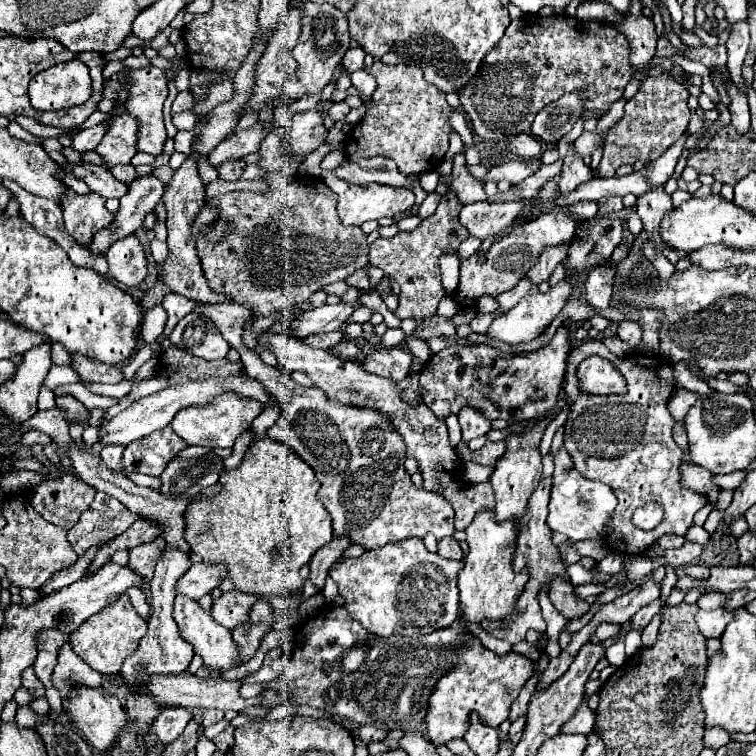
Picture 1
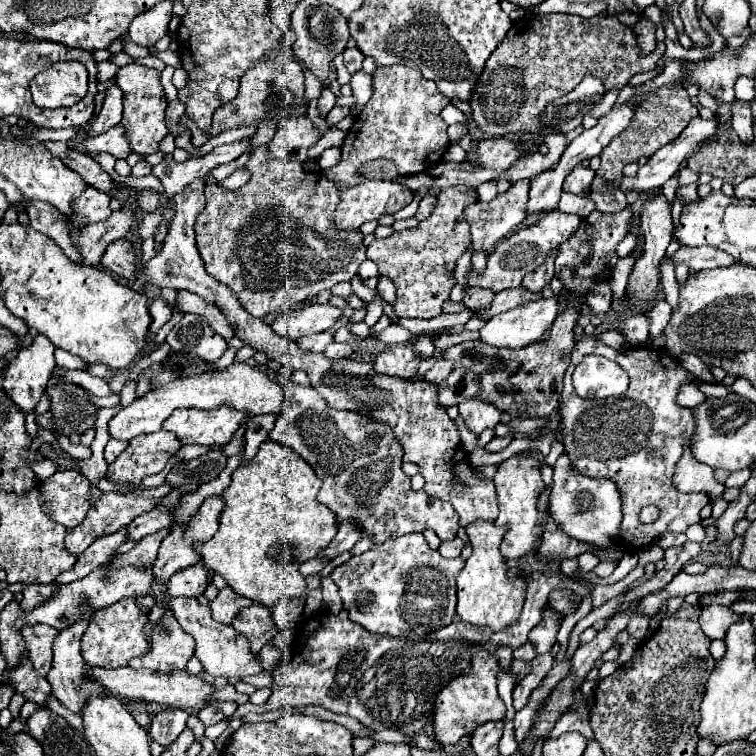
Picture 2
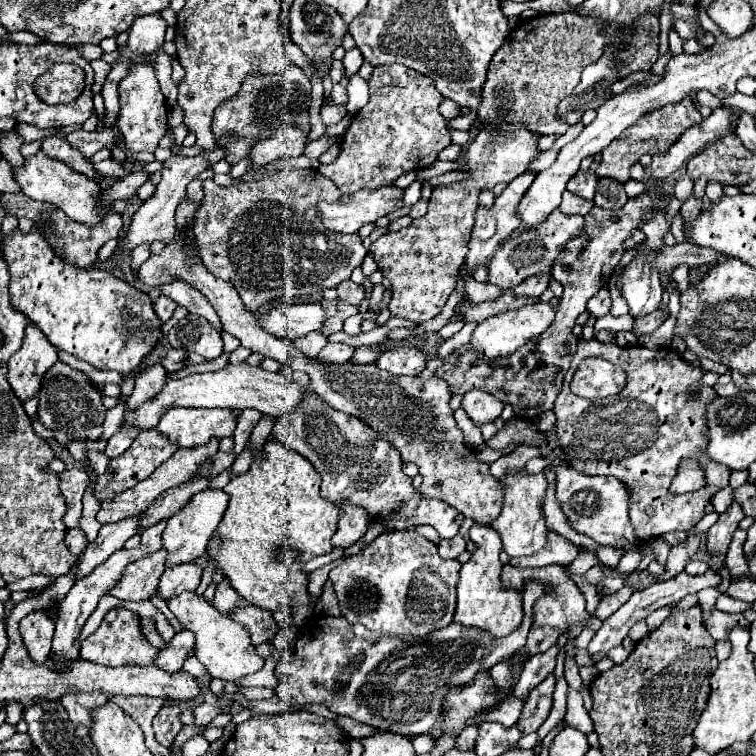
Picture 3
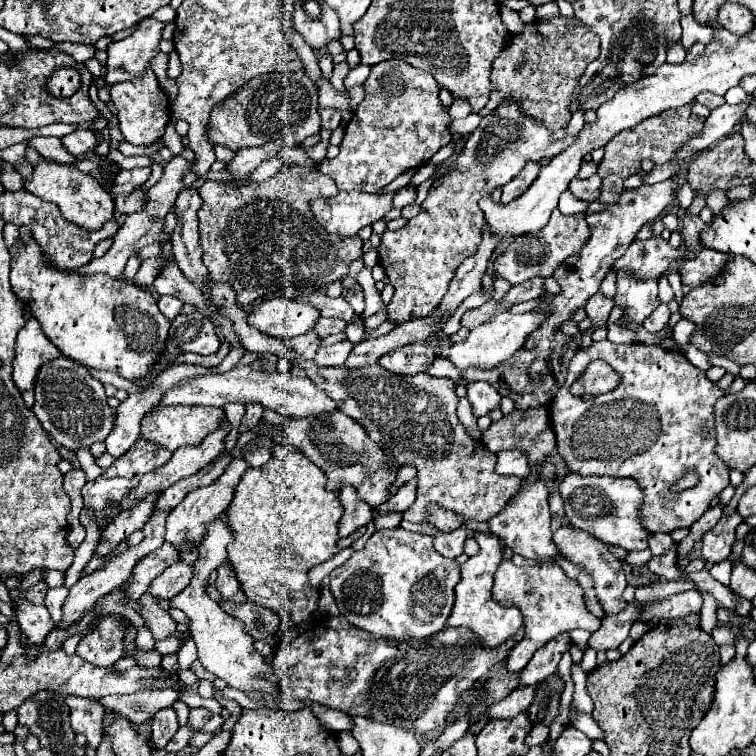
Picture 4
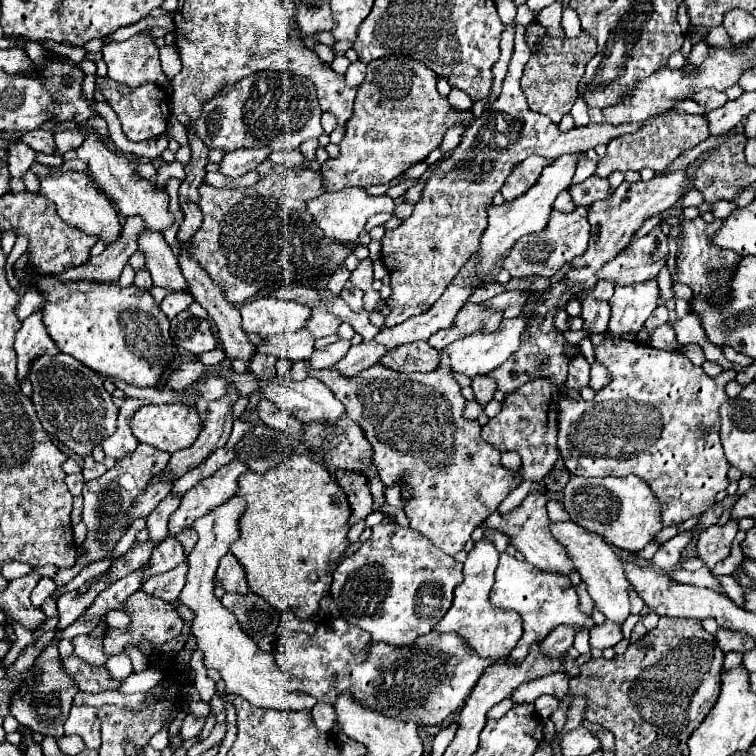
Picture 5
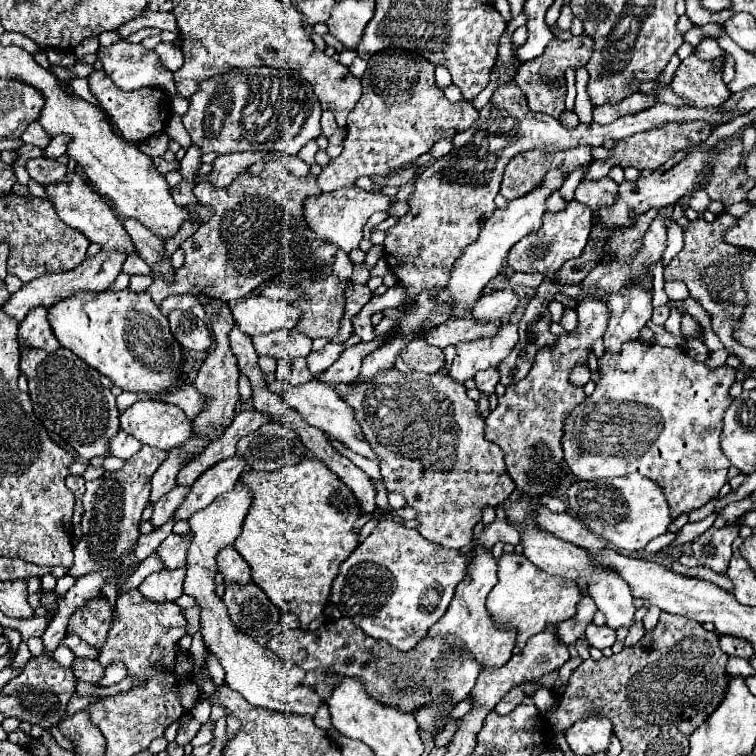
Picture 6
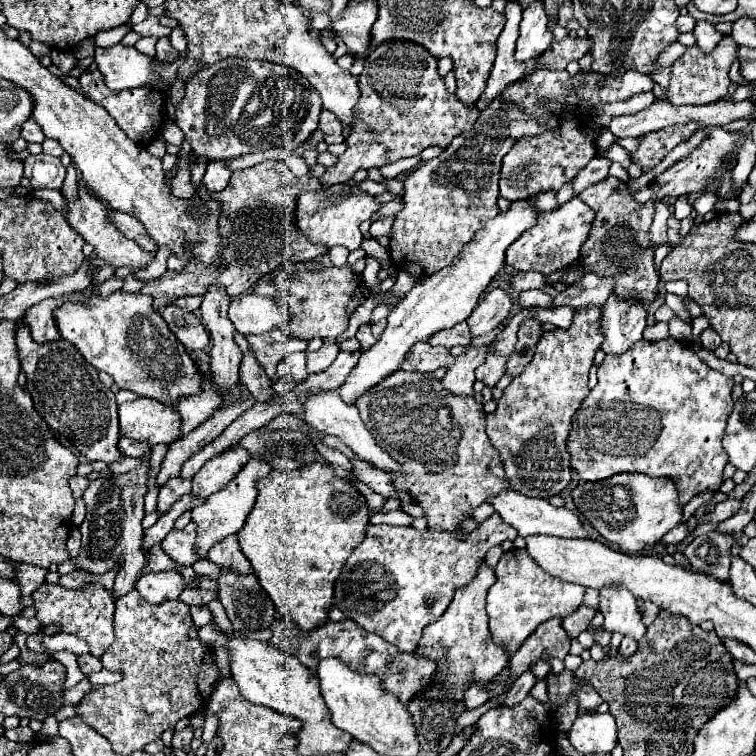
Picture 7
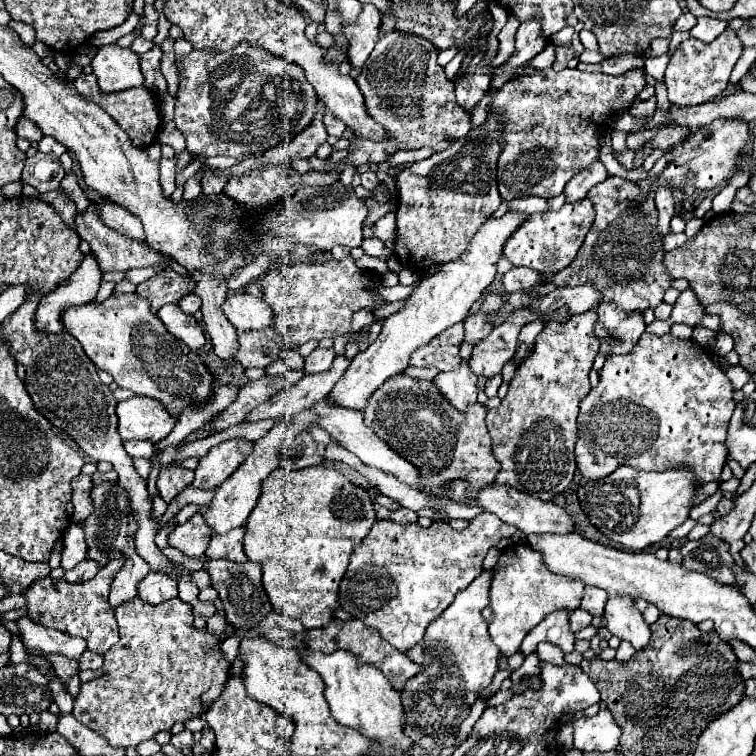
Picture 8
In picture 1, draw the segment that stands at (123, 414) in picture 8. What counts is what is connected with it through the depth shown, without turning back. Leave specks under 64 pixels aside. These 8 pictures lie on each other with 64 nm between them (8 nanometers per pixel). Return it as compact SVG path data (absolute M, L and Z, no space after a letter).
M220 396L220 400L216 400L216 404L208 404L208 408L190 406L176 412L170 426L186 444L198 444L208 448L218 448L218 446L228 448L244 430L248 430L248 426L260 412L262 408L260 404L256 404L256 400L236 400L236 396Z

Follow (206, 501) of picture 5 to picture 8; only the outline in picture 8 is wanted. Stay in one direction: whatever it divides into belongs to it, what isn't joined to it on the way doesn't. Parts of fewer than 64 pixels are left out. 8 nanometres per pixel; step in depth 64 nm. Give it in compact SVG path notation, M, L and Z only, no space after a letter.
M230 438L210 448L206 456L200 458L196 466L196 488L216 488L220 486L242 462L248 454L252 454L254 442L248 438Z

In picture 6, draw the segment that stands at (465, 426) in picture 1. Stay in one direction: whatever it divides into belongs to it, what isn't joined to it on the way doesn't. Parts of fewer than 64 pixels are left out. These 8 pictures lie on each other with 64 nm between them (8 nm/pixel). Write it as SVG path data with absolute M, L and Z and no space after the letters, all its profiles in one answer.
M490 366L490 368L486 368L486 370L476 372L474 380L476 380L476 384L478 384L478 390L480 390L480 392L492 394L492 392L494 392L494 388L496 388L496 384L498 384L498 380L500 380L498 366Z

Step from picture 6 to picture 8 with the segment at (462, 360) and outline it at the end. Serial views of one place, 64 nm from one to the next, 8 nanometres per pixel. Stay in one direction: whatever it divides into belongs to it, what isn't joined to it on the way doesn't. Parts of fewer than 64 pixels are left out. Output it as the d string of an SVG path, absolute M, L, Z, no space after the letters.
M464 362L458 370L440 372L432 382L458 412L466 412L468 406L476 404L476 374L468 368L468 362Z

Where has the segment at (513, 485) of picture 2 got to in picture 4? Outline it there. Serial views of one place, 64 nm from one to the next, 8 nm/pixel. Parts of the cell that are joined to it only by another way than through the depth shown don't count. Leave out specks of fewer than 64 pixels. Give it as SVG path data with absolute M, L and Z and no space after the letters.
M534 482L534 484L522 484L522 488L518 490L518 494L514 494L514 498L510 500L510 504L496 514L494 518L488 520L490 530L506 542L508 548L512 548L512 552L524 556L526 560L536 562L538 566L550 566L556 564L558 560L558 548L552 540L552 532L550 532L550 510L548 510L548 490L542 482Z

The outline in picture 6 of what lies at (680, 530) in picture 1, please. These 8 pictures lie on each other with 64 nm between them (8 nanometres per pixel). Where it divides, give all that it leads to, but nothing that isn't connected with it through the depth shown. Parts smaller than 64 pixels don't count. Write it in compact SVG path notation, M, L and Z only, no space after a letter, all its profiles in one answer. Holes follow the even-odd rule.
M634 340L632 344L624 344L618 354L606 352L598 360L598 374L600 380L594 394L570 412L564 426L564 460L574 476L578 480L604 480L640 472L664 488L668 504L672 504L672 516L696 510L712 500L728 482L730 460L720 448L720 432L724 410L732 404L728 388L736 382L736 372L728 366L710 370L682 348ZM578 365L570 374L570 382L576 386L584 387L590 380L591 374L587 366Z

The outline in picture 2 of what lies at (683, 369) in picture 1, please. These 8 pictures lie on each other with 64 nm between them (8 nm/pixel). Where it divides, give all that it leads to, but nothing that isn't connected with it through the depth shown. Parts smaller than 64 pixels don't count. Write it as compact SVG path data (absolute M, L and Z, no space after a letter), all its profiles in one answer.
M702 384L700 390L706 394L706 396L718 396L718 398L726 398L732 390L724 384Z

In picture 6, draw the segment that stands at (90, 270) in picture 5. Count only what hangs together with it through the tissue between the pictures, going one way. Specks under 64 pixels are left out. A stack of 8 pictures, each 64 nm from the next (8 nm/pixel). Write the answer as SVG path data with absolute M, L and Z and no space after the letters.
M100 252L96 256L86 258L78 268L74 268L70 272L64 272L64 274L44 274L40 278L34 278L30 282L26 282L16 294L12 294L4 302L2 308L4 308L4 312L8 316L12 316L14 320L22 322L24 316L28 314L28 310L34 308L34 306L52 306L58 300L64 300L68 296L74 296L76 292L82 292L82 290L88 290L88 292L106 290L116 280L116 276L120 274L122 264L124 264L124 256L120 256L120 252L108 252L108 254Z

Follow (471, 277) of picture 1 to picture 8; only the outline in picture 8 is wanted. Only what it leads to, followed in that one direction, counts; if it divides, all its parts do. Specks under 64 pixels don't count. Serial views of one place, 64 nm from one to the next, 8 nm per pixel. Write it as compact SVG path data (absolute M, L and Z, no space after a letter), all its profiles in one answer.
M588 198L572 202L572 204L568 202L558 212L532 214L518 226L518 230L514 230L508 236L502 254L514 266L528 266L540 274L560 272L576 258L576 252L582 246L592 222L594 222L594 206Z

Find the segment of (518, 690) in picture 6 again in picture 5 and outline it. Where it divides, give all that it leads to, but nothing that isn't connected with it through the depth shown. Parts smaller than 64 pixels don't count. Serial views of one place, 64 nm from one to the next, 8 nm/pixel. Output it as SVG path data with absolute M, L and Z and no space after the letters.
M508 697L494 706L487 714L487 719L499 719L504 716L512 707L511 697Z

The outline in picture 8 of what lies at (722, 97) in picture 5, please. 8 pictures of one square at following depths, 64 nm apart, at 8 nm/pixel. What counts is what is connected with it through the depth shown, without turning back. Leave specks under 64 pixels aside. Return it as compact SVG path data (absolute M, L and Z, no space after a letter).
M726 30L710 44L700 42L696 38L688 38L686 42L682 42L680 48L672 54L664 76L670 102L676 106L696 106L720 96L728 88L730 72L738 62L740 54L742 54L742 44L734 30Z

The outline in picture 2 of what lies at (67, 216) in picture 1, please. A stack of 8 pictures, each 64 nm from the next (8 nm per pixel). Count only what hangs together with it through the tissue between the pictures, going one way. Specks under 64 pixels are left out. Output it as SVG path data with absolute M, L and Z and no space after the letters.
M90 188L88 192L84 192L84 196L80 200L76 200L76 208L80 208L80 216L74 216L72 224L84 226L88 222L106 220L112 214L110 200L112 200L110 194Z

